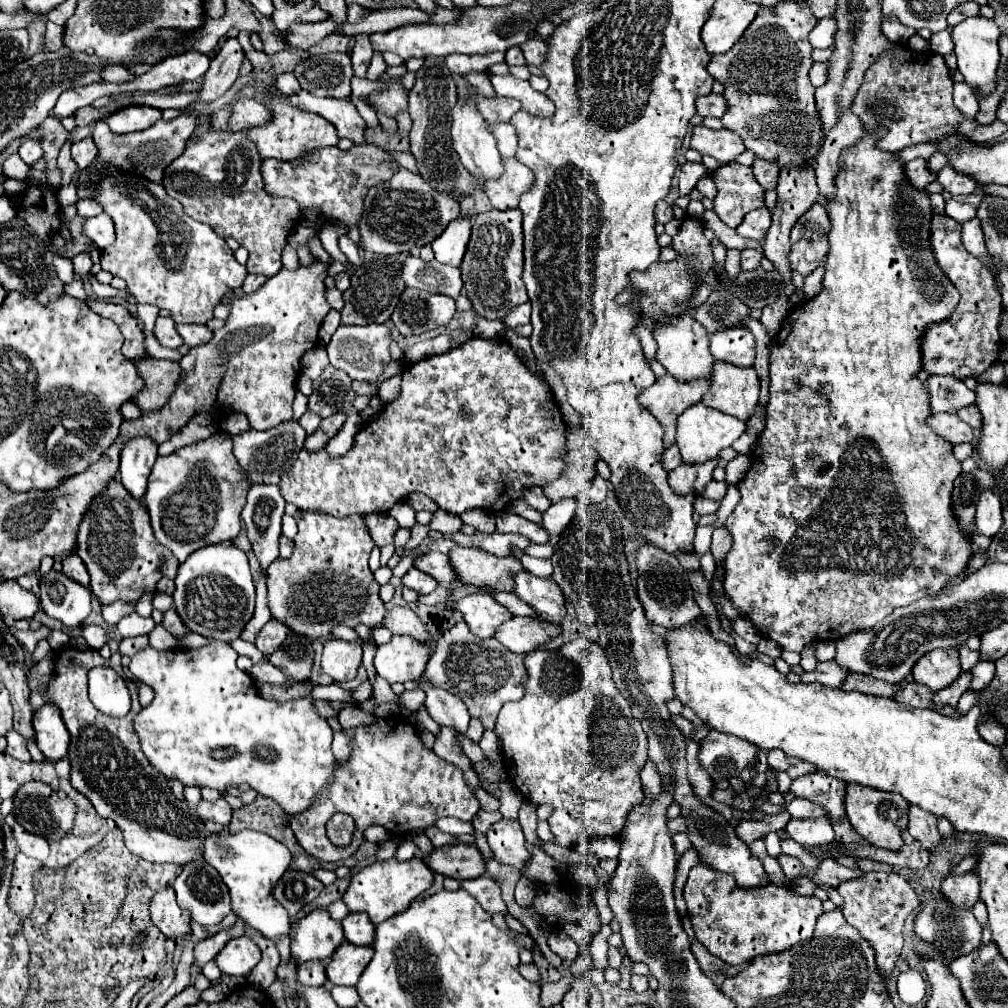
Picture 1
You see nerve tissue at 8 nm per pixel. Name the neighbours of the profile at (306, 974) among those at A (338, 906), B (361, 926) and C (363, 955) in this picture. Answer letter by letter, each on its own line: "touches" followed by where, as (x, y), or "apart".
A: apart
B: apart
C: touches (325, 972)

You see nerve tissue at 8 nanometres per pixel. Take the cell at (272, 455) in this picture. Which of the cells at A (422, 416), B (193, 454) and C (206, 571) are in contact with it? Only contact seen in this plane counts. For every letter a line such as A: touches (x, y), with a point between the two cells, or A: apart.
A: touches (291, 465)
B: touches (238, 462)
C: apart

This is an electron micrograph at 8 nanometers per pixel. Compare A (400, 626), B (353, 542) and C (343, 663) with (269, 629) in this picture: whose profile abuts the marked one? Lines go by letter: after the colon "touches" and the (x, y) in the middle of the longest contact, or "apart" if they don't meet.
A: apart
B: touches (282, 623)
C: apart

